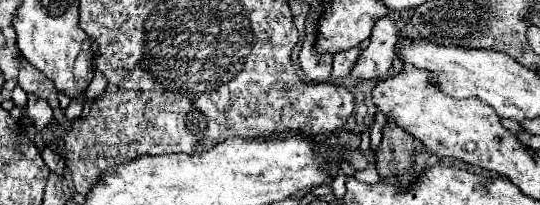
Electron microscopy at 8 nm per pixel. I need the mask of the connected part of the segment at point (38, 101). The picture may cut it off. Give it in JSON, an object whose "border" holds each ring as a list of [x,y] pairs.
{"border":[[[28,92],[28,116],[30,116],[30,120],[34,122],[34,126],[36,126],[36,130],[40,132],[46,124],[50,124],[52,120],[54,120],[54,110],[52,110],[52,106],[46,102],[46,100],[42,100],[40,96],[36,96],[36,94],[32,94],[32,92]]]}

